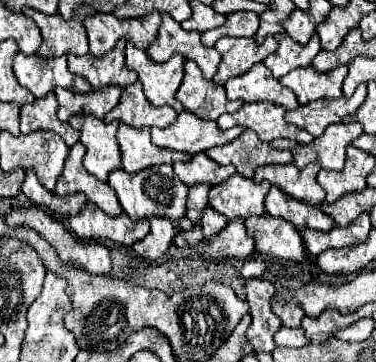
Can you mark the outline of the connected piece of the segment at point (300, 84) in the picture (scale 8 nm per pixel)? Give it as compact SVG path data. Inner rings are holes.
M344 65L336 67L330 73L318 73L312 67L294 69L288 75L284 75L280 79L280 83L296 93L300 105L306 105L306 103L318 101L318 99L342 97L342 81L344 81L346 73L348 73L348 69Z

